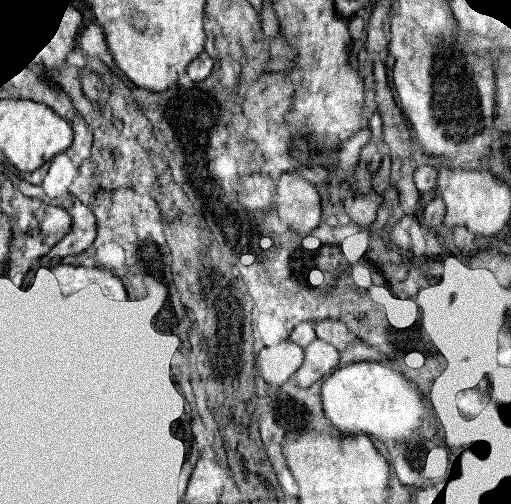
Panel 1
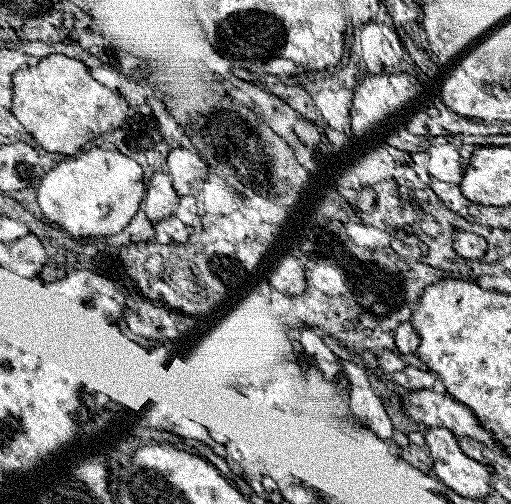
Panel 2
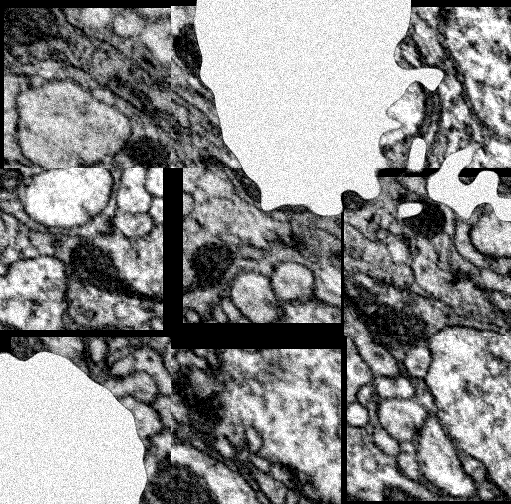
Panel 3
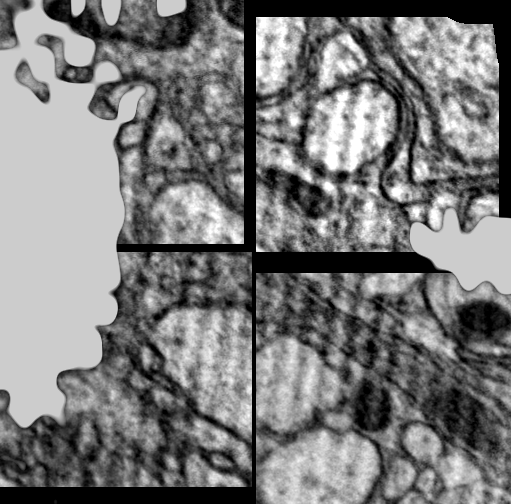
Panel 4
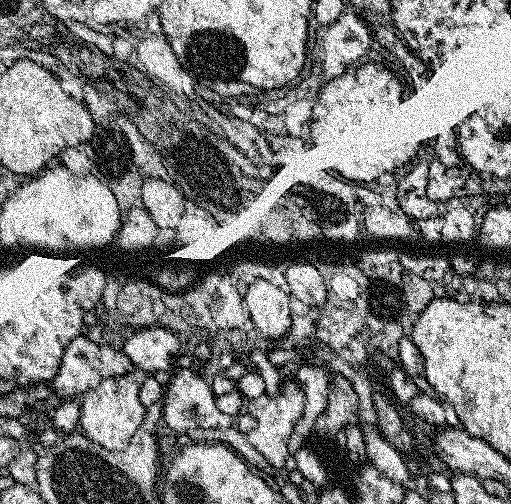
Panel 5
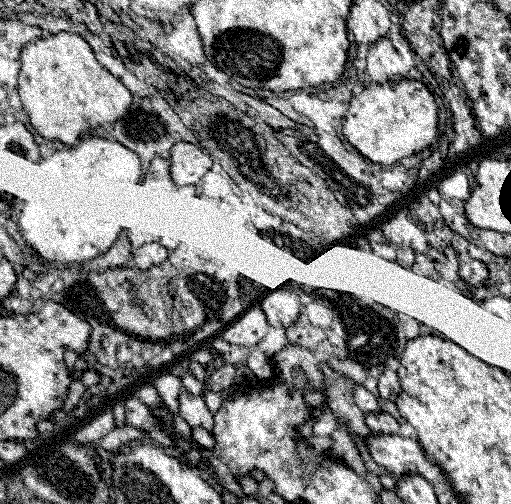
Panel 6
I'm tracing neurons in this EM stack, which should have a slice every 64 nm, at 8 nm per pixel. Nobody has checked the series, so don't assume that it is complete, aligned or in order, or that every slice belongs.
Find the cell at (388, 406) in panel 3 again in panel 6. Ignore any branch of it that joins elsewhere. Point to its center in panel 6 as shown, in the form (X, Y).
(397, 455)

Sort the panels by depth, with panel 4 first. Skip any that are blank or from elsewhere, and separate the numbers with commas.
4, 5, 2, 6, 1, 3

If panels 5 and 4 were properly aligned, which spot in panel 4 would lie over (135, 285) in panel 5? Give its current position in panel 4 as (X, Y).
(115, 46)

